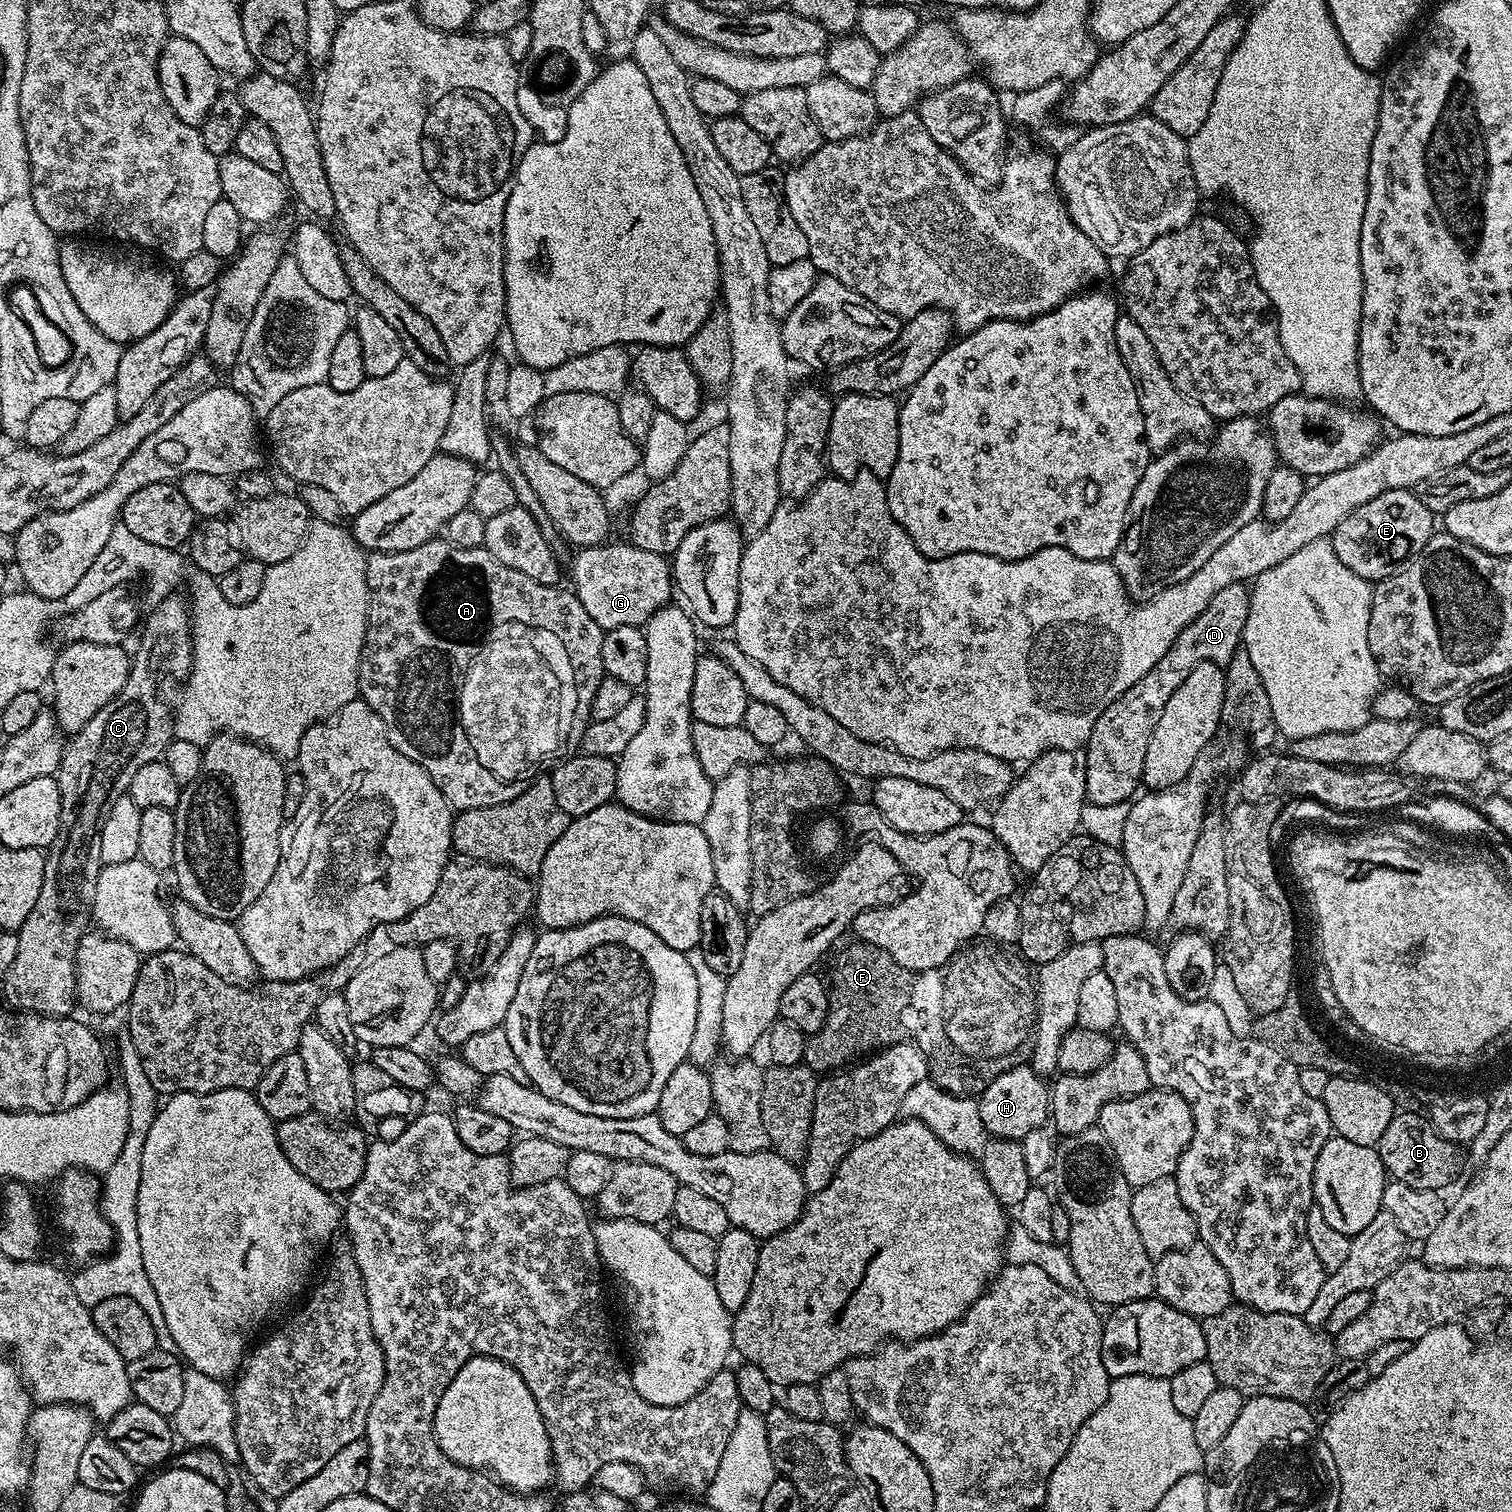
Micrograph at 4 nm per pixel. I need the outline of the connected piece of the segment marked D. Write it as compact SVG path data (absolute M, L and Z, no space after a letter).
M1247 583L1222 586L1222 590L1218 590L1218 594L1210 598L1206 610L1202 610L1202 614L1198 614L1194 622L1187 624L1170 646L1166 665L1168 664L1168 676L1172 682L1186 679L1190 670L1194 670L1194 666L1202 662L1228 666L1235 658L1236 651L1241 651L1251 605L1252 597Z

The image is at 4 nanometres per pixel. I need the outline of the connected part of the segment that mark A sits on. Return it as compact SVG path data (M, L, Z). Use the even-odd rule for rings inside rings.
M437 538L427 540L424 543L424 590L422 590L422 596L420 596L420 608L368 608L368 613L366 614L368 634L366 635L366 646L363 646L361 649L360 669L358 670L357 678L360 688L359 699L365 700L370 706L370 710L374 710L374 714L378 714L378 718L382 718L390 742L406 758L412 759L422 766L423 770L428 772L430 778L437 784L438 790L445 796L446 802L453 809L463 810L465 808L498 806L502 802L510 802L514 798L518 798L518 794L522 794L522 790L528 788L530 783L529 777L533 775L532 767L535 764L542 763L543 760L550 759L559 748L566 747L568 739L572 736L572 732L577 731L576 733L579 733L589 723L590 717L593 715L593 713L591 714L592 703L596 700L596 691L599 690L600 683L606 680L602 660L602 644L606 632L605 629L598 626L598 622L594 622L594 618L590 618L590 614L586 614L586 610L582 610L582 602L578 602L578 598L571 591L563 592L562 589L563 587L560 586L539 584L538 582L534 582L534 578L526 578L526 574L522 574L518 570L510 570L510 566L502 566L502 562L498 562L498 558L494 558L494 554L490 554L488 549L483 546L479 548L462 548L459 544L454 544L447 538Z

